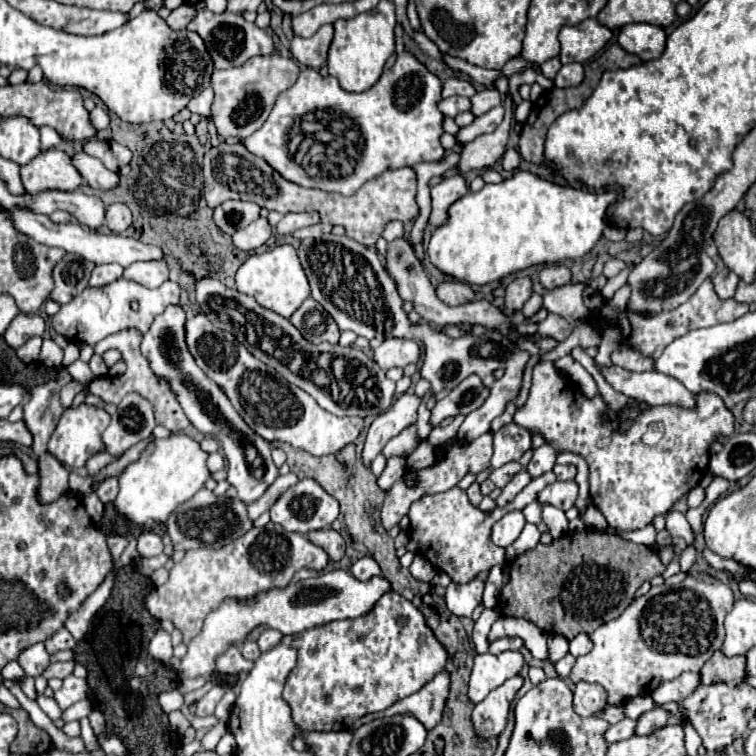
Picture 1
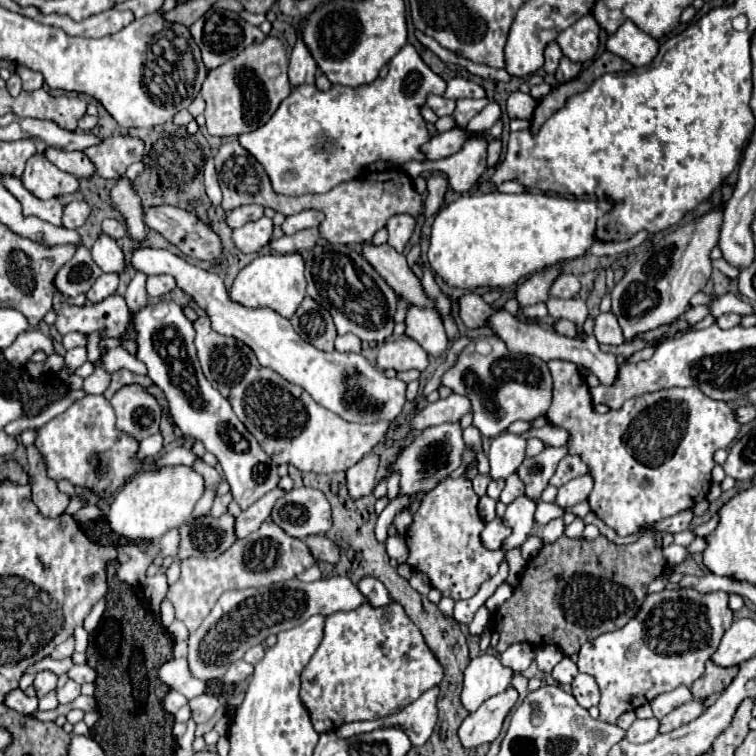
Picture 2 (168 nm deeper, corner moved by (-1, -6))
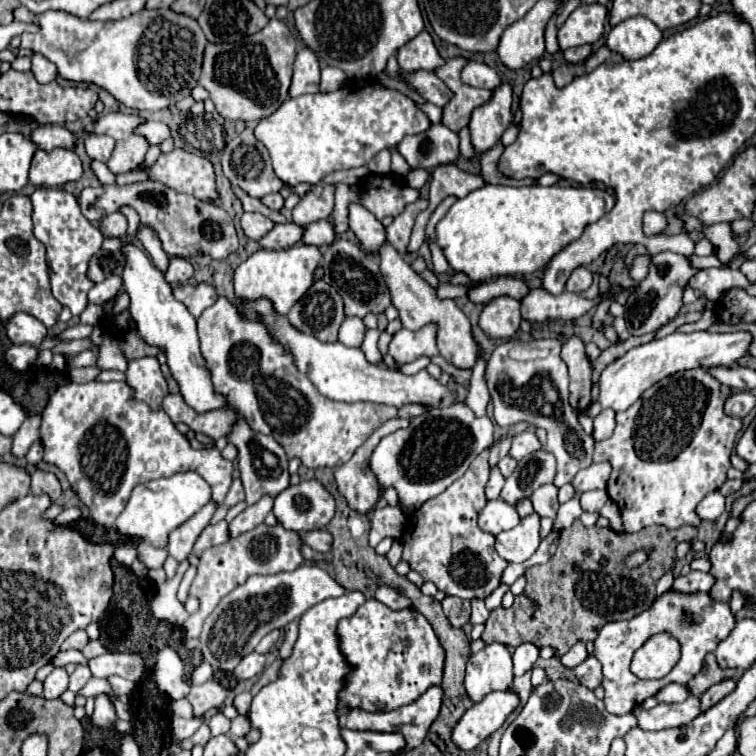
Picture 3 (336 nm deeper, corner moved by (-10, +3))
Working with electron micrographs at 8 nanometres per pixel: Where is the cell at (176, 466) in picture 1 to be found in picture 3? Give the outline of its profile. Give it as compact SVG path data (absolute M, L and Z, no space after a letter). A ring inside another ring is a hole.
M192 470L178 472L168 478L150 480L150 482L138 484L132 490L132 496L126 502L124 512L116 520L116 530L124 536L146 540L154 548L166 548L170 532L182 526L188 518L192 518L208 502L210 502L210 486L204 478L200 478Z

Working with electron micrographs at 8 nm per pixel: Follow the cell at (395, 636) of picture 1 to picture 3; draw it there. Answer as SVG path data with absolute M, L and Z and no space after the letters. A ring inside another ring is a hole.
M370 598L352 618L340 620L338 636L340 648L352 666L348 684L340 692L340 706L366 712L390 712L414 702L430 686L442 682L444 648L430 622L414 608L396 612Z

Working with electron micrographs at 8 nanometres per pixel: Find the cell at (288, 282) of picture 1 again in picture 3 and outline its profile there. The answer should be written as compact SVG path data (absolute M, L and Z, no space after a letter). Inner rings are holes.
M290 246L286 250L258 250L248 260L244 260L234 272L234 290L236 296L258 300L268 298L274 304L274 312L288 314L288 310L298 302L304 292L312 286L312 270L322 260L322 254L316 246Z

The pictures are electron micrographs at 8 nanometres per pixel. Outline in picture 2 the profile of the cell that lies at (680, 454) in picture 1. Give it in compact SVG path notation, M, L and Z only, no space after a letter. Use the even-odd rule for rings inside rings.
M549 361L547 367L553 375L553 401L547 411L547 421L569 433L567 451L579 455L587 463L595 481L589 495L591 511L615 529L617 535L631 535L645 525L653 525L683 509L691 509L697 503L697 497L699 501L705 499L711 485L711 469L715 465L713 453L717 449L727 449L741 427L727 403L707 399L697 387L673 387L631 397L621 409L611 409L601 415L593 409L589 387L573 363Z

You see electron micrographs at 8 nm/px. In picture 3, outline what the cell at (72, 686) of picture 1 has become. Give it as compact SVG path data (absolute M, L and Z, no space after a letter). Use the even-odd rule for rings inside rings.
M76 666L76 670L70 674L70 690L72 692L78 692L84 688L84 684L90 680L90 668L88 666Z

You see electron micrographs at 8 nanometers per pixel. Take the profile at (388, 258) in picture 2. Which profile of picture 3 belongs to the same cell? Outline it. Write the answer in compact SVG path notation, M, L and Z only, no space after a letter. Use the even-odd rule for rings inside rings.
M360 202L348 204L348 222L350 222L350 230L356 234L364 250L376 252L386 242L384 226Z

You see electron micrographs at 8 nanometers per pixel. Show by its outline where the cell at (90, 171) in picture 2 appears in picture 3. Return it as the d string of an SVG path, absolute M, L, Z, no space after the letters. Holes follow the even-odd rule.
M36 126L28 138L40 148L40 150L54 150L54 148L74 148L76 136L60 126Z

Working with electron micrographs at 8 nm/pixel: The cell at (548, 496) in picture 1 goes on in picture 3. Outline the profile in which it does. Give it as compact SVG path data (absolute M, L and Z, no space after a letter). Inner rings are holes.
M600 462L600 464L592 464L584 470L580 470L572 484L578 490L578 494L588 492L588 490L596 490L596 488L606 488L606 482L610 478L610 464L608 462Z

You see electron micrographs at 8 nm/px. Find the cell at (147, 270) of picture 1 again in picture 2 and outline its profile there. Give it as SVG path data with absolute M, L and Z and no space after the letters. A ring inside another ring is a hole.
M155 275L147 277L147 293L151 299L159 299L167 295L171 289L175 289L175 279L171 275Z

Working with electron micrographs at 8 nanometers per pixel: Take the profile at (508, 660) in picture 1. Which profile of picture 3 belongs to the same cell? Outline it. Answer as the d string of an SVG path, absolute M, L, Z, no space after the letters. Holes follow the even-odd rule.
M494 642L470 656L464 686L468 698L472 702L480 702L494 690L510 690L512 678L512 656L504 644Z

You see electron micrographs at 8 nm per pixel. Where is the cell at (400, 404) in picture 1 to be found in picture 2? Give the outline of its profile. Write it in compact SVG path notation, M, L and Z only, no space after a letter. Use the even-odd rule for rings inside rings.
M369 453L359 463L347 469L347 487L351 497L357 499L373 491L377 479L377 467L379 467L379 455Z

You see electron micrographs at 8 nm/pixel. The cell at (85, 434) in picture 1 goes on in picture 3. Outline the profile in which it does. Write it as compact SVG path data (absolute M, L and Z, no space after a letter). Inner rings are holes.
M92 380L86 384L68 382L60 386L48 400L44 412L42 412L42 424L40 424L40 440L44 446L44 462L54 464L60 468L70 488L76 492L76 496L82 500L82 504L90 510L90 516L96 524L112 528L114 520L120 516L120 512L126 506L126 500L130 498L130 492L136 484L144 484L154 478L172 476L176 472L194 470L198 472L212 488L212 502L220 506L228 494L228 488L232 484L232 462L222 456L222 452L214 446L214 442L206 444L204 448L196 450L188 444L186 436L176 430L168 414L158 408L152 410L146 402L140 402L134 398L134 390L126 382L100 382Z

